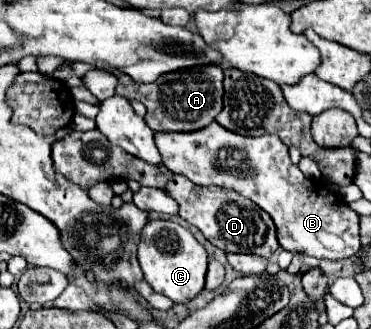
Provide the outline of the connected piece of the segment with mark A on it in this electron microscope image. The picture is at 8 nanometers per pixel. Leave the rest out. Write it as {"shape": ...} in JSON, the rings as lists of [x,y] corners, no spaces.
{"shape":[[[194,67],[188,71],[168,73],[162,75],[156,83],[140,85],[132,83],[128,75],[120,71],[112,71],[118,77],[116,95],[126,99],[136,99],[146,107],[146,125],[156,133],[170,133],[170,131],[198,131],[204,129],[208,123],[216,119],[222,111],[222,79],[224,73],[220,67]]]}

